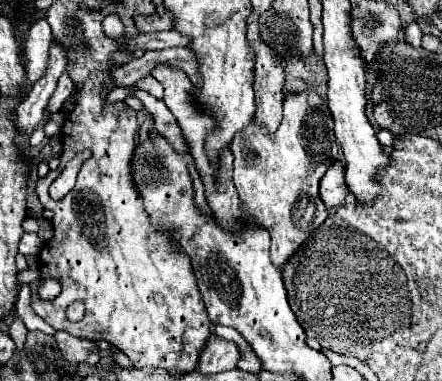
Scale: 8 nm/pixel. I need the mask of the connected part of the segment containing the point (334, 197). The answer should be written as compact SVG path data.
M335 162L325 176L321 178L321 200L327 208L337 208L345 204L345 196L349 194L349 188L345 184L345 166L343 162Z

